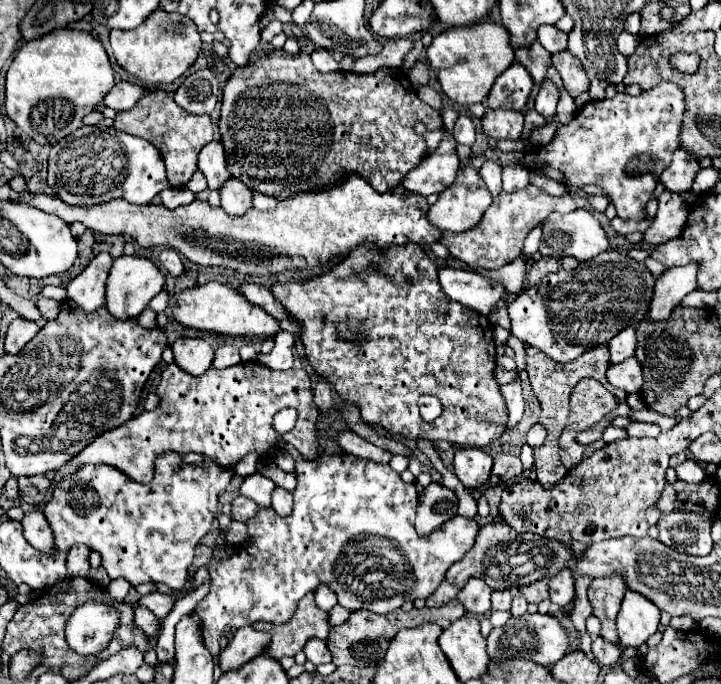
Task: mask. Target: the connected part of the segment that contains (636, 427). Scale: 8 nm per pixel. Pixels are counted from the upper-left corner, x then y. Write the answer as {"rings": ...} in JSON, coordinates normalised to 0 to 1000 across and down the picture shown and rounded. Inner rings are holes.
{"rings":[[[874,617],[874,620],[868,623],[868,632],[871,632],[871,637],[882,637],[882,640],[890,640],[890,637],[913,637],[913,635],[915,635],[915,626],[913,626],[913,620]]]}

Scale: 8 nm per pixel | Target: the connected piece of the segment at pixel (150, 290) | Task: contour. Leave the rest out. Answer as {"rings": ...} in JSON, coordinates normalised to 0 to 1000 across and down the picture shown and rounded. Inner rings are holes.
{"rings":[[[166,374],[158,380],[155,395],[147,409],[147,453],[161,462],[161,468],[191,465],[205,442],[225,424],[227,404],[216,386],[197,374]]]}

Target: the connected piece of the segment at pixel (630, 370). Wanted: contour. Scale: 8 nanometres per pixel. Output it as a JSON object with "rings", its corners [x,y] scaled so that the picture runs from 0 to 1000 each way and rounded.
{"rings":[[[871,523],[860,532],[846,532],[843,538],[843,558],[865,573],[888,573],[890,567],[890,538],[879,523]]]}

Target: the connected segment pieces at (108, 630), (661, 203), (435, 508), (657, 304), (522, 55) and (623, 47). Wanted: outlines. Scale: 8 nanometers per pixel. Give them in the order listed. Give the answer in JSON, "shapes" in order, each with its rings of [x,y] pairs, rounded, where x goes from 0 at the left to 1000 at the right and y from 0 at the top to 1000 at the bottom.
{"shapes":[[[[122,880],[103,892],[92,912],[92,936],[97,947],[114,959],[136,956],[155,936],[158,918],[164,912],[164,898],[158,889]]],[[[924,278],[911,294],[910,316],[904,319],[902,333],[893,339],[893,354],[899,360],[913,360],[943,345],[946,330],[954,319],[954,303],[940,284]]],[[[599,705],[583,722],[583,737],[577,749],[577,775],[580,781],[591,784],[613,769],[619,760],[632,754],[635,749],[635,728],[630,716],[619,713],[616,708]]],[[[954,386],[946,392],[929,392],[918,404],[910,406],[904,447],[899,450],[899,468],[924,468],[932,453],[946,442],[951,430],[965,424],[965,386]]],[[[743,58],[738,67],[716,73],[716,91],[724,94],[735,105],[738,117],[746,123],[757,111],[757,102],[763,94],[763,76],[757,76],[752,64]]],[[[863,47],[863,50],[857,53],[857,73],[860,73],[860,79],[874,82],[874,79],[882,73],[885,61],[888,61],[888,53],[879,53],[879,50],[871,50],[871,47]]]]}

